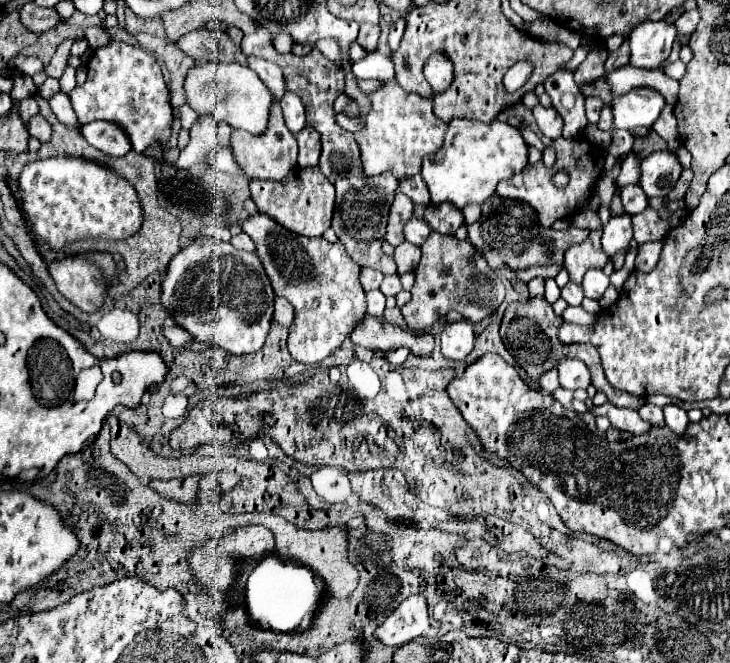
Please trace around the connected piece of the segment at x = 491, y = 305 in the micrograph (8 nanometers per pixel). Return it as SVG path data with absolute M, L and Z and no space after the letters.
M432 232L422 244L422 260L416 266L416 282L412 300L402 306L402 314L410 330L426 330L450 310L460 312L468 322L480 322L490 316L504 300L504 284L488 266L476 248L454 236Z

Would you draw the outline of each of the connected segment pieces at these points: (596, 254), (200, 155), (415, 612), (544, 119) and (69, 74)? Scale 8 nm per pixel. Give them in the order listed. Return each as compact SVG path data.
M590 230L588 238L576 246L570 246L564 254L564 268L570 274L570 280L580 284L586 270L590 268L604 268L608 262L606 252L600 244L600 230Z
M202 114L190 128L190 142L174 162L178 168L190 168L196 162L204 162L216 146L228 146L228 134L232 128L212 114Z
M422 594L408 596L386 620L376 628L374 636L384 646L404 646L428 630L428 608Z
M534 106L532 112L534 112L534 120L536 120L536 124L538 124L538 128L544 136L548 136L550 140L556 140L556 138L562 136L564 120L560 118L560 114L554 108Z
M66 68L62 78L60 78L60 86L62 86L62 92L64 94L70 94L70 90L76 86L76 70L74 68Z

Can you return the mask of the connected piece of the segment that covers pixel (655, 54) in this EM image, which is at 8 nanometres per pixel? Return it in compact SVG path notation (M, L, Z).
M642 20L634 26L630 40L630 64L636 68L658 68L668 60L672 42L676 38L676 26L664 20Z

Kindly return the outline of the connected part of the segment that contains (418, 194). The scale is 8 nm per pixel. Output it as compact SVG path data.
M420 174L412 178L404 178L404 182L400 182L400 192L408 194L416 206L426 206L430 202L430 192Z

